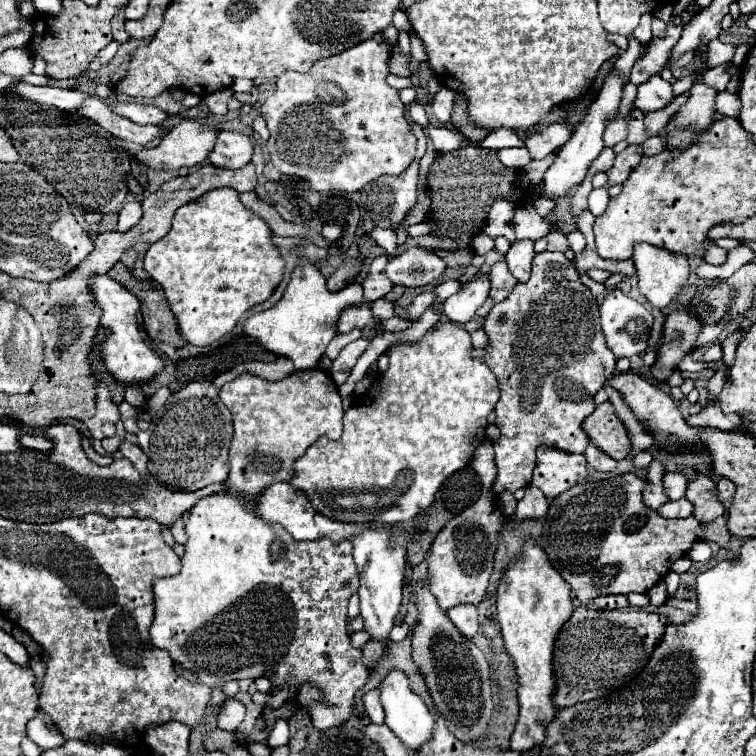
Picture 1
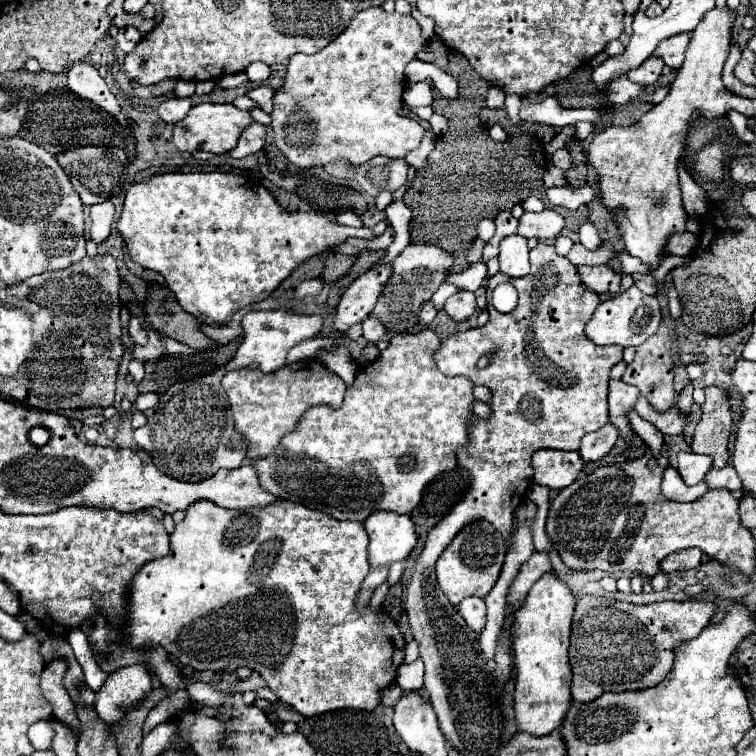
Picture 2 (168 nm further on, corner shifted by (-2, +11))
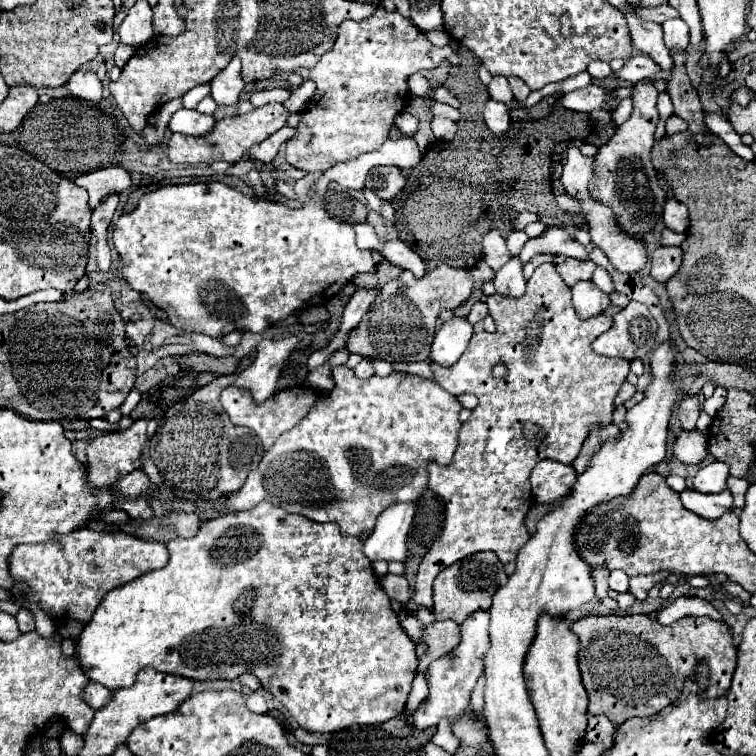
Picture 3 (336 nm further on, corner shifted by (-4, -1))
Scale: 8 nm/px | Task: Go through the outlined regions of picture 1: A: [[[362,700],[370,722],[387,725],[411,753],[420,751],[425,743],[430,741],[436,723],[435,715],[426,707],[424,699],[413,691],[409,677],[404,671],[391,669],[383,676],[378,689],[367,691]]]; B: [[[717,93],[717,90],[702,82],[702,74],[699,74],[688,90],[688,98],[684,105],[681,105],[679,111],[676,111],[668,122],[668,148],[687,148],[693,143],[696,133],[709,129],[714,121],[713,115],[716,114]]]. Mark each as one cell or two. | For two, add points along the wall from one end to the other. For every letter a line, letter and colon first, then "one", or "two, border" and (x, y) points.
A: two, border (378, 689), (381, 706), (384, 722)
B: one

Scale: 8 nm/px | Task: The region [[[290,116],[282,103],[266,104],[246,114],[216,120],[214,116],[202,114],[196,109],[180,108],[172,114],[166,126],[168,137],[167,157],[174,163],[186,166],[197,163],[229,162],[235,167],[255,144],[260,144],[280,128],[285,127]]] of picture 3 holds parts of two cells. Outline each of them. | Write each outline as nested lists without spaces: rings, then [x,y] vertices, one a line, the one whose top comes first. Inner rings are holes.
[[[282,103],[266,104],[263,107],[254,108],[246,114],[226,117],[216,120],[211,132],[203,136],[186,136],[179,133],[169,133],[167,157],[174,163],[186,166],[197,163],[229,162],[235,167],[245,157],[255,144],[260,144],[280,128],[285,127],[286,120],[290,116],[283,108]]]
[[[180,108],[172,114],[167,132],[179,133],[186,136],[203,136],[211,132],[216,119],[212,115],[202,114],[196,109]]]

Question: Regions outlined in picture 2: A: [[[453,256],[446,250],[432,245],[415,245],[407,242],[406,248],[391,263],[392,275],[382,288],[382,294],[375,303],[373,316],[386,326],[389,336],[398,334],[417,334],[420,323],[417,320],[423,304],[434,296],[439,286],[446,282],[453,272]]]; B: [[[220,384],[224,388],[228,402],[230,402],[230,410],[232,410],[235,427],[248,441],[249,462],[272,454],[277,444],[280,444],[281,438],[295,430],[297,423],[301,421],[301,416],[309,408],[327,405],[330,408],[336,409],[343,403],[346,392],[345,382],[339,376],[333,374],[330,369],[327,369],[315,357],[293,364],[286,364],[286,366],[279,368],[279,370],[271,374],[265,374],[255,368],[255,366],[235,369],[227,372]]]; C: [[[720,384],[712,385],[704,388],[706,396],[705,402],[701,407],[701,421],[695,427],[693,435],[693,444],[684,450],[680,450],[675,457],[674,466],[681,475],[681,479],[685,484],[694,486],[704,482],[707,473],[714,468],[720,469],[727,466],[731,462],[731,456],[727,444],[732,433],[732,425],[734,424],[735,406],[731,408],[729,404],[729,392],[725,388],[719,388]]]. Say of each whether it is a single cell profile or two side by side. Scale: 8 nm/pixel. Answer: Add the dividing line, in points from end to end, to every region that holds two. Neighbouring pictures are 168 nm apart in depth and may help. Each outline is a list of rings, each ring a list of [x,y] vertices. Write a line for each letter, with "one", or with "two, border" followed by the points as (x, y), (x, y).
A: one
B: one
C: two, border (688, 449), (709, 455), (712, 458), (713, 466)

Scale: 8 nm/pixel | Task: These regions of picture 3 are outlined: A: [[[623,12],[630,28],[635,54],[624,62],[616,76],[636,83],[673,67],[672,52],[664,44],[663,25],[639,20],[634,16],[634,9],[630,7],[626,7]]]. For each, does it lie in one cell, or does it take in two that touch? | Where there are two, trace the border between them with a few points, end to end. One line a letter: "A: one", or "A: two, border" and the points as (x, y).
A: two, border (635, 53), (642, 51), (662, 69)

